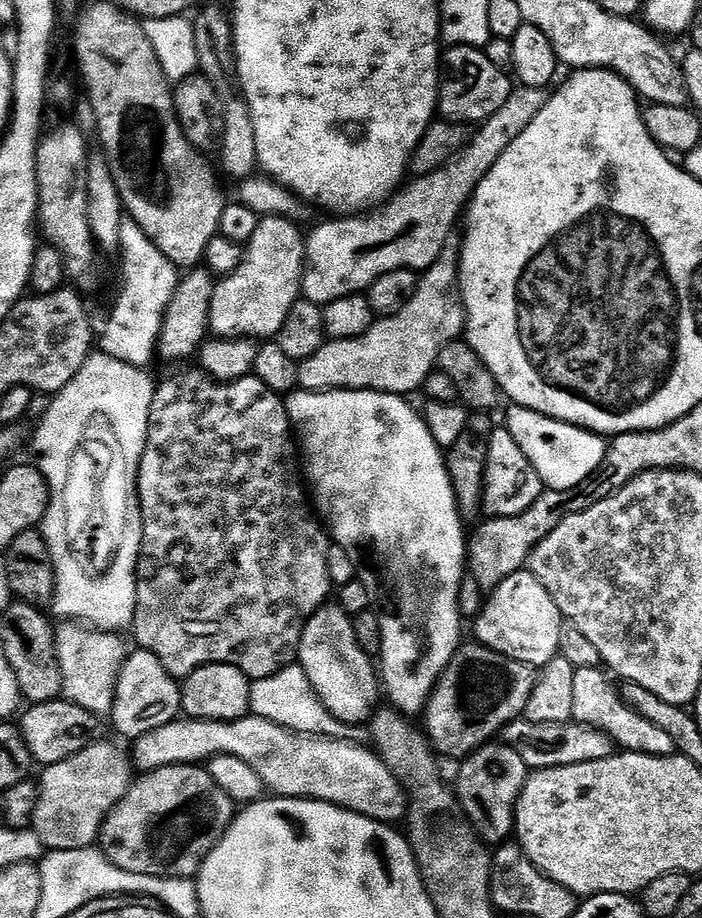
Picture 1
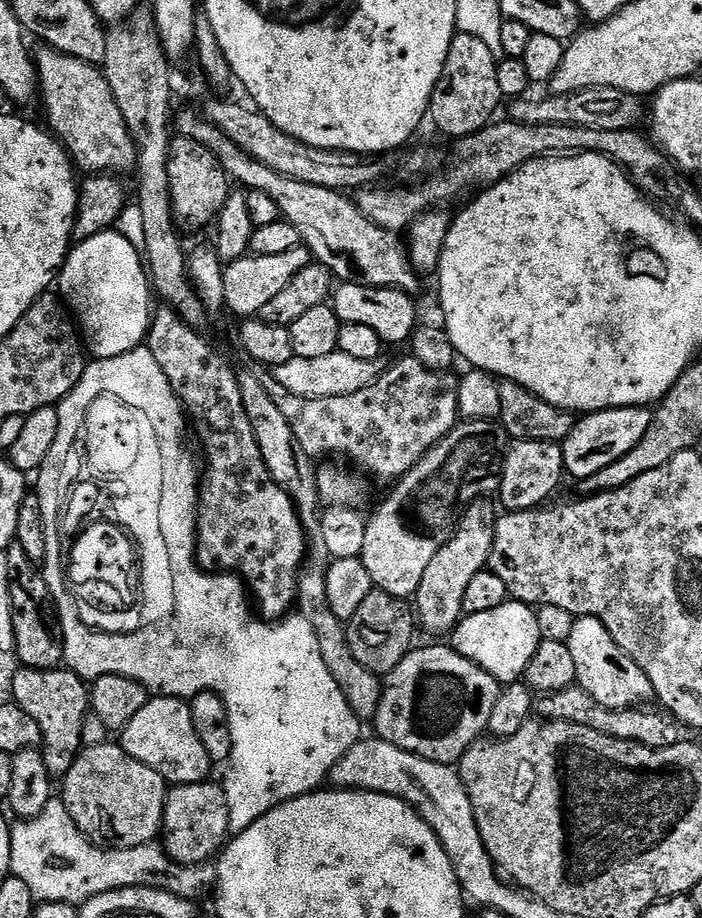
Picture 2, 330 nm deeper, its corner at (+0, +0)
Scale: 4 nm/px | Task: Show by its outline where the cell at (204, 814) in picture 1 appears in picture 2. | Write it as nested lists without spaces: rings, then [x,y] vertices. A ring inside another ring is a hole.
[[[219,783],[177,784],[164,804],[162,847],[177,864],[207,864],[225,847],[230,833],[230,810]]]

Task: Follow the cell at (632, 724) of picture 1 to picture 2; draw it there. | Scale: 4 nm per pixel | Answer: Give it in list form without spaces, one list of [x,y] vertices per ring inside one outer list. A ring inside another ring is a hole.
[[[582,616],[574,622],[568,639],[570,654],[574,657],[576,684],[579,691],[585,692],[594,702],[604,708],[639,708],[653,699],[652,683],[646,674],[629,656],[610,638],[610,630],[593,616]]]

